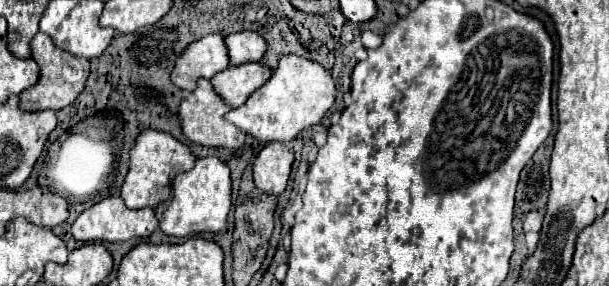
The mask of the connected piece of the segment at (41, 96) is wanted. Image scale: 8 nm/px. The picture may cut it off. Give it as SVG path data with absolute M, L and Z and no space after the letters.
M38 32L30 44L30 50L32 50L32 60L40 66L40 78L38 78L38 84L34 84L34 88L28 88L26 92L20 92L20 108L28 110L28 112L38 112L38 110L60 110L68 104L72 104L76 100L76 96L82 92L84 84L86 84L86 78L88 78L88 62L86 60L78 60L76 58L76 78L66 78L64 76L64 68L70 64L68 56L56 48L52 44L52 40Z

